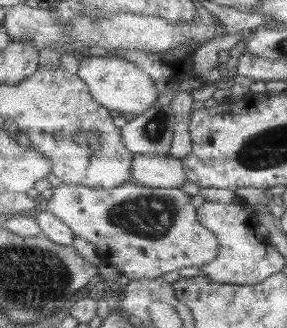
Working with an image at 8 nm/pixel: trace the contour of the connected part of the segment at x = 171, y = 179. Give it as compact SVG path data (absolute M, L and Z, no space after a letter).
M134 155L133 181L148 187L181 188L189 176L182 160L162 155Z

